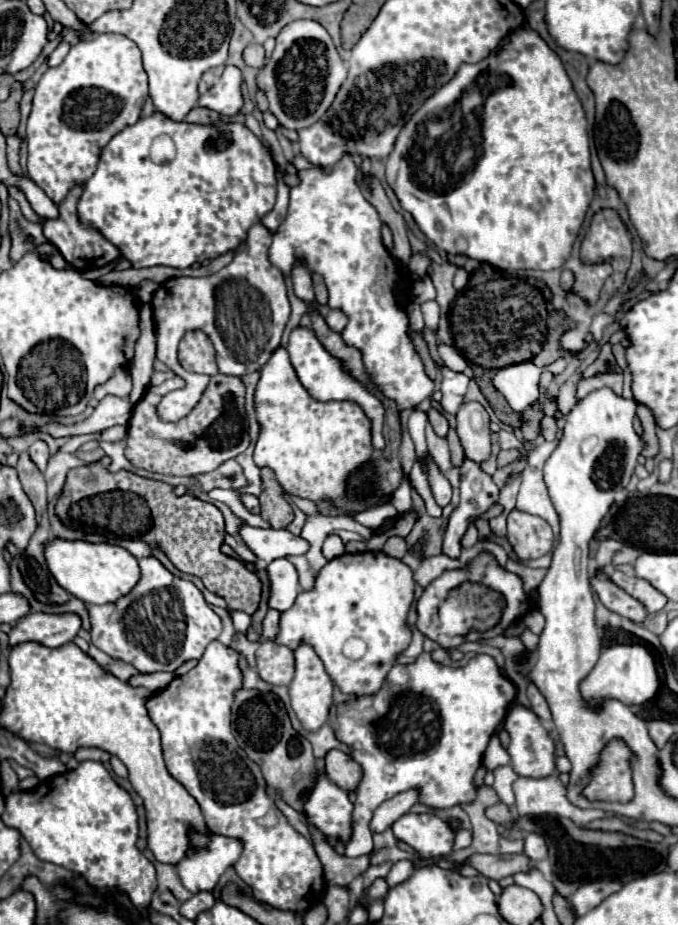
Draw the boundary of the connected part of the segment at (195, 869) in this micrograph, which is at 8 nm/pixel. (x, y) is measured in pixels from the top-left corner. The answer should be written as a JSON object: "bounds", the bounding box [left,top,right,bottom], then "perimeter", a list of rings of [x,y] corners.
{"bounds":[174,829,242,893],"perimeter":[[[190,829],[188,831],[188,851],[184,855],[184,859],[180,859],[174,867],[180,875],[182,885],[192,891],[192,893],[200,893],[200,891],[214,891],[218,885],[220,875],[238,861],[240,853],[242,853],[242,843],[238,843],[238,839],[230,839],[224,835],[214,835],[212,831],[196,831]]]}

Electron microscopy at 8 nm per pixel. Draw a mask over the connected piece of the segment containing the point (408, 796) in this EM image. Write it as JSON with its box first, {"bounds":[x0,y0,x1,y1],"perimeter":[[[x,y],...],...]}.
{"bounds":[370,789,418,833],"perimeter":[[[408,789],[404,793],[394,795],[392,799],[384,801],[372,815],[370,831],[372,833],[386,831],[396,819],[400,819],[404,813],[408,813],[416,801],[418,801],[418,789]]]}

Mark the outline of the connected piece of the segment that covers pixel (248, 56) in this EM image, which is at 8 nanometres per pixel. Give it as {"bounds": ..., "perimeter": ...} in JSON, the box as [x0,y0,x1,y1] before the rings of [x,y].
{"bounds":[244,45,266,69],"perimeter":[[[250,45],[250,47],[246,47],[246,51],[244,51],[244,61],[246,61],[250,67],[262,69],[262,67],[266,65],[264,47],[262,47],[262,45]]]}

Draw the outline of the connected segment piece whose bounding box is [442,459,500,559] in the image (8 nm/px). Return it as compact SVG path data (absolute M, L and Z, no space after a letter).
M464 459L460 467L460 503L448 519L442 541L442 553L446 557L460 557L462 535L478 515L482 515L492 503L498 501L498 493L500 489L494 485L492 477L486 475L478 463Z

